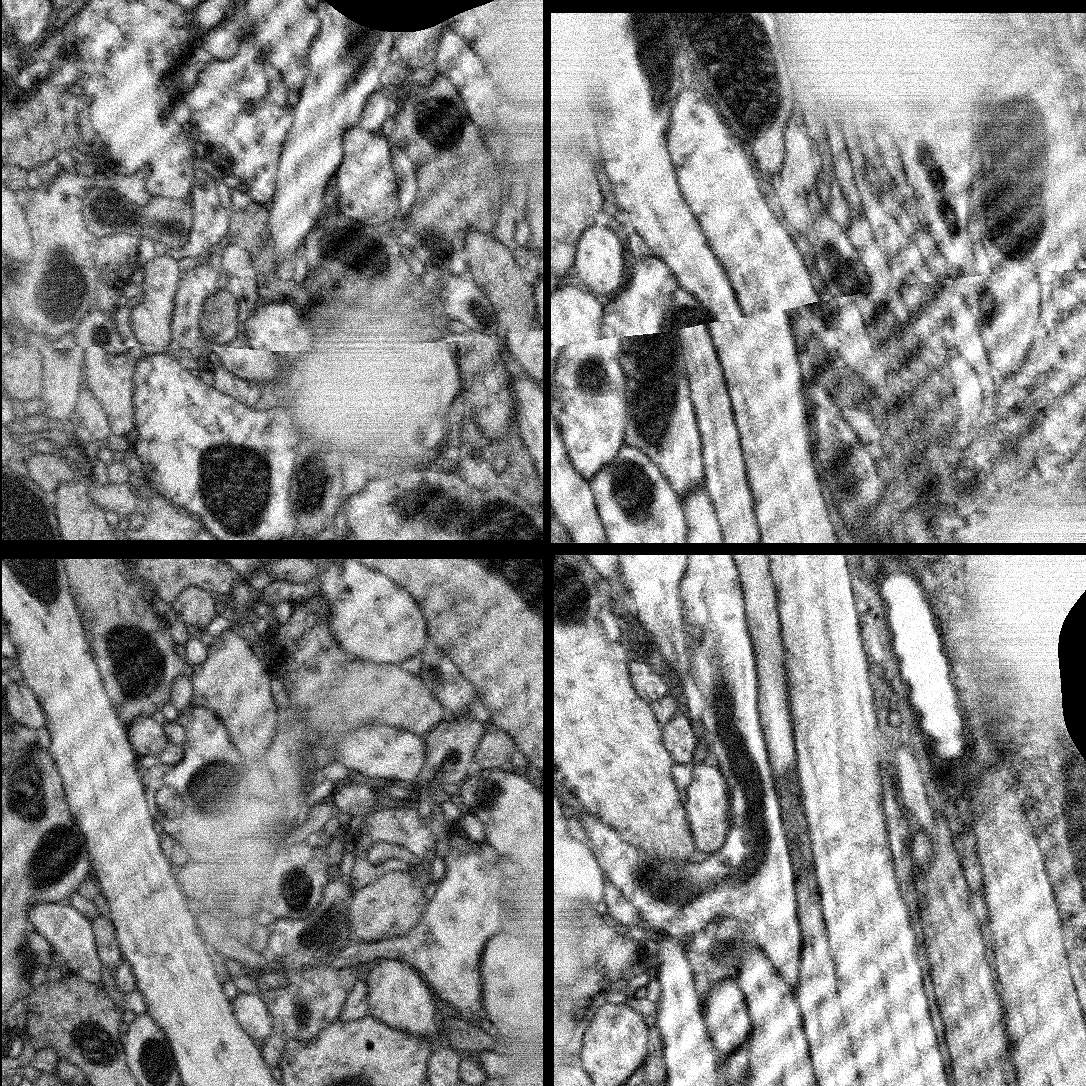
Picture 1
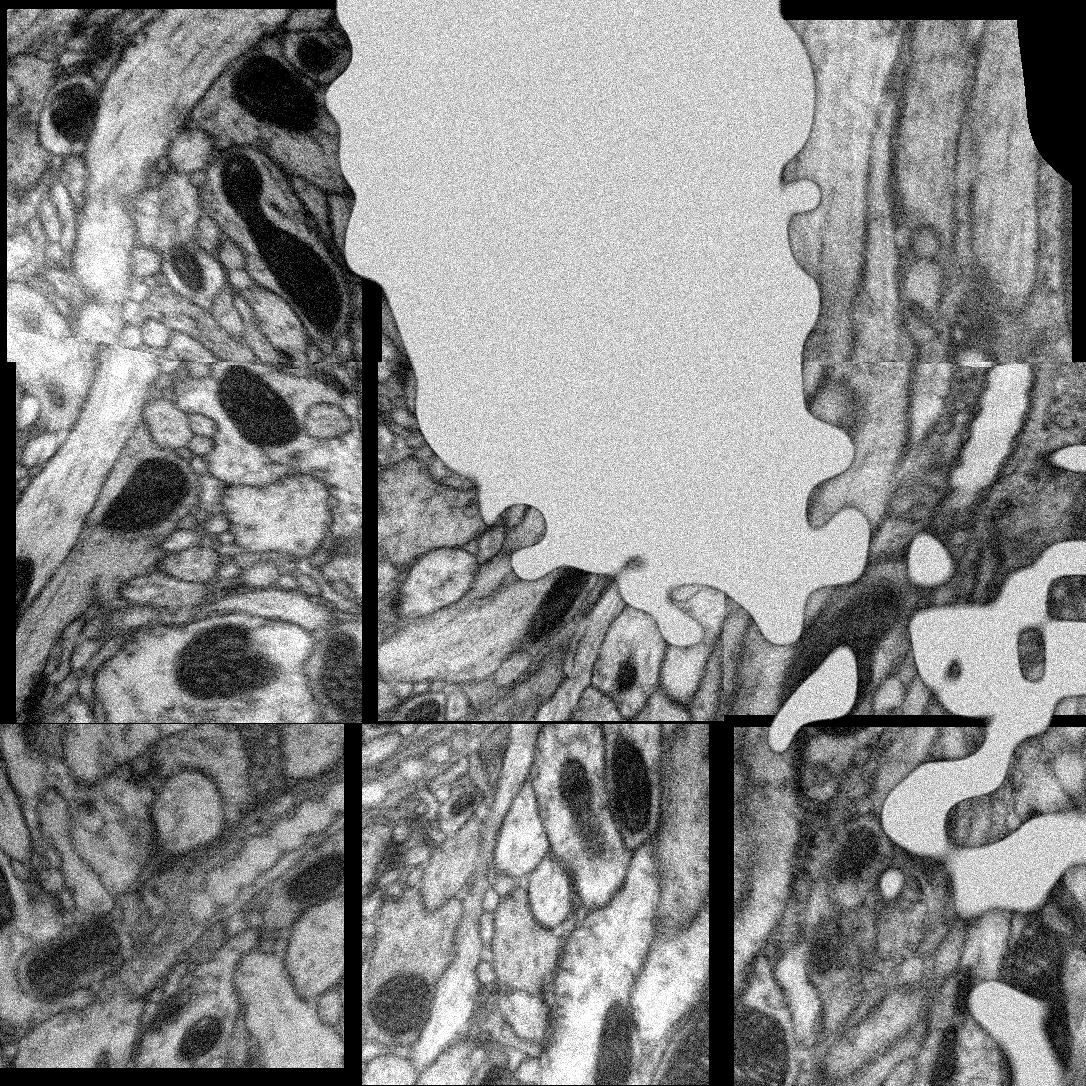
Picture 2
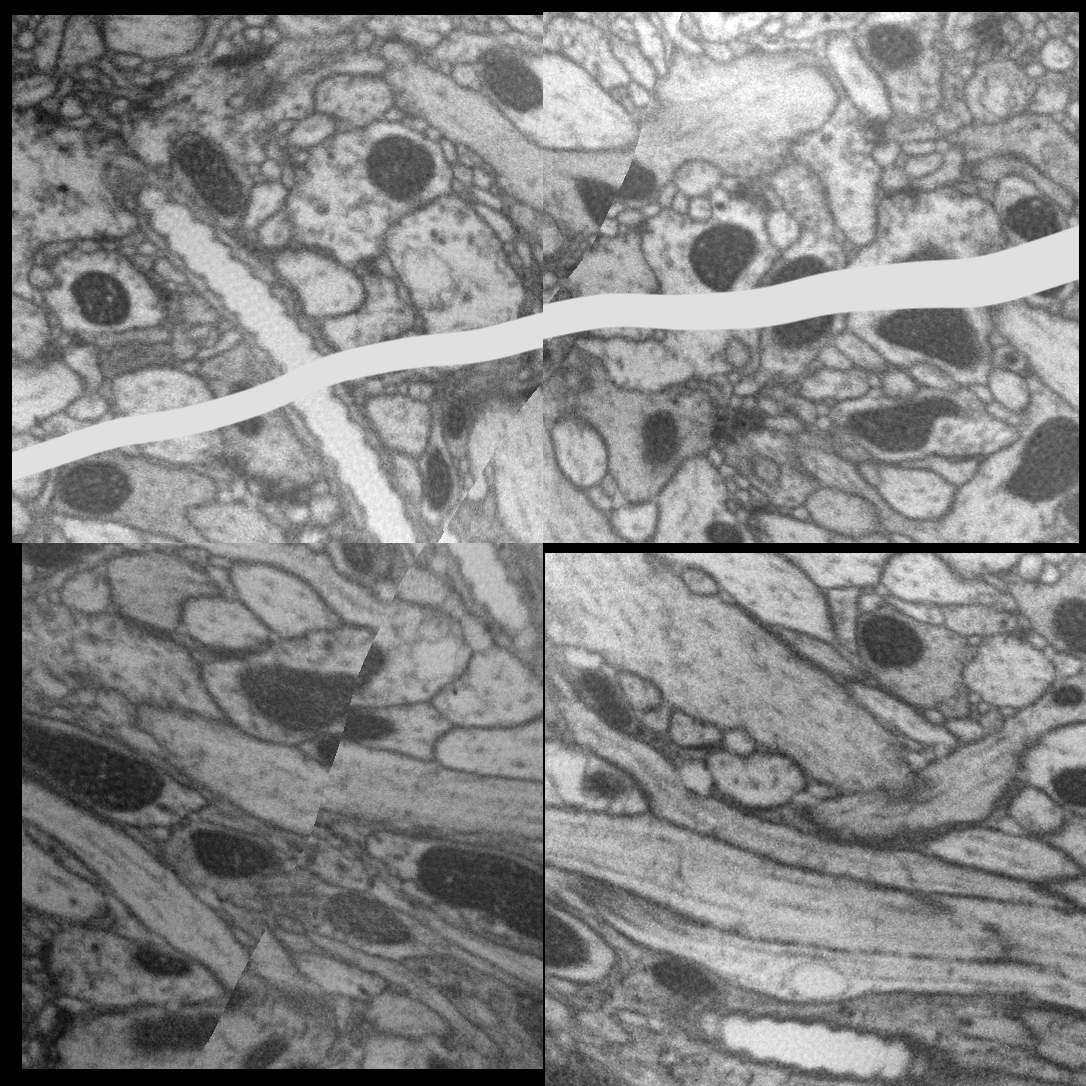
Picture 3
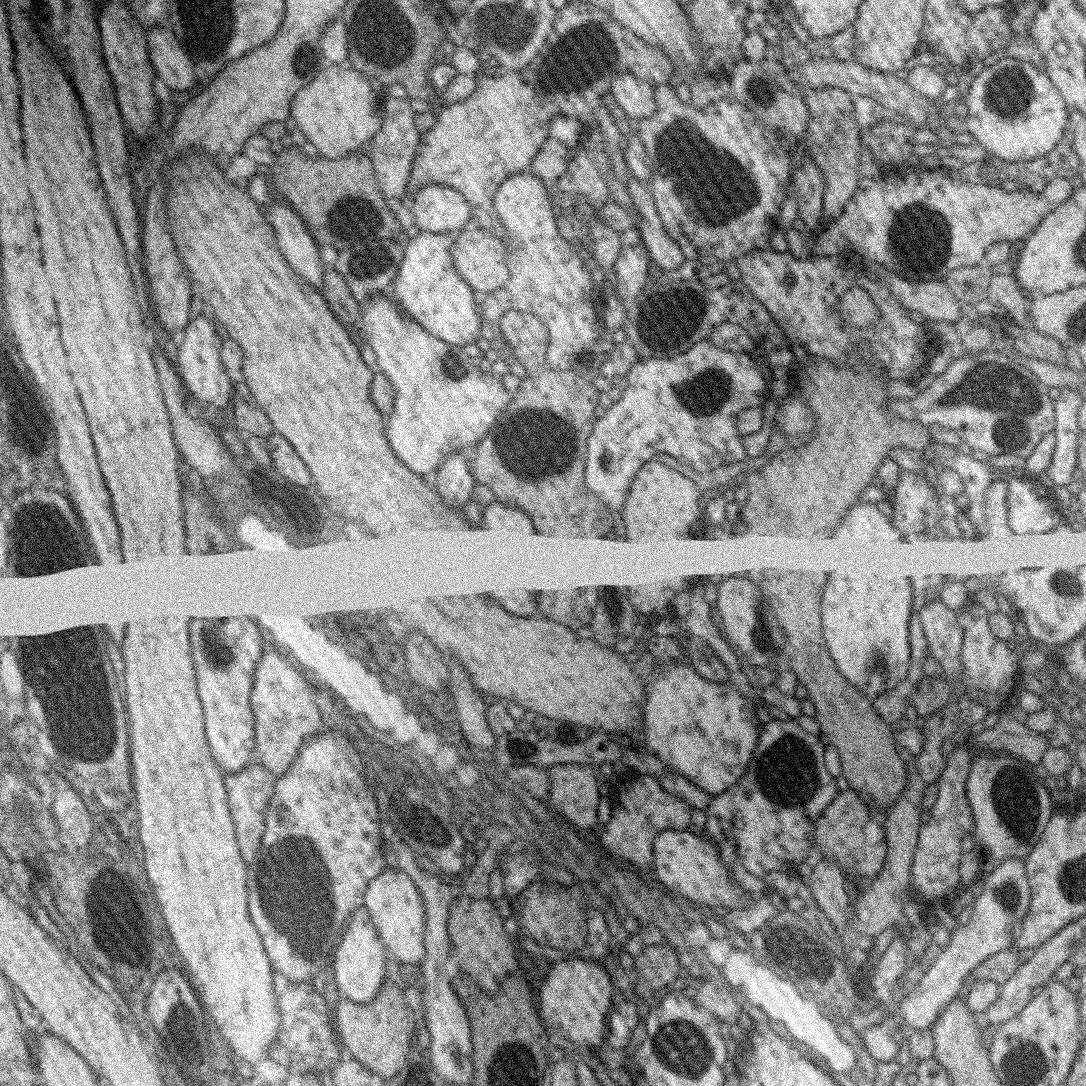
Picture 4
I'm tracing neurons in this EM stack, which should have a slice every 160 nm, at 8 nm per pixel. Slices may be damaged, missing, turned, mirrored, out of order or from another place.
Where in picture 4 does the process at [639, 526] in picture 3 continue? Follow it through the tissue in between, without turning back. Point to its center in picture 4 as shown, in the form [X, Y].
[455, 483]

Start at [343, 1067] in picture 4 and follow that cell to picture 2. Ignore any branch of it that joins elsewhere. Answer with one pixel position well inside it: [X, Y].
[527, 1012]

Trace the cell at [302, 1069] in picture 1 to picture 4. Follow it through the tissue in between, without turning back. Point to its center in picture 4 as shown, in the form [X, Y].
[477, 143]

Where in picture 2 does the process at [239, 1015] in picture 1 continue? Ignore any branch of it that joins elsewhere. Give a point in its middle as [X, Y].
[191, 151]

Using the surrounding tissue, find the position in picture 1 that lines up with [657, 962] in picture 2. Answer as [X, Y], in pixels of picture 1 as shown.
[701, 187]

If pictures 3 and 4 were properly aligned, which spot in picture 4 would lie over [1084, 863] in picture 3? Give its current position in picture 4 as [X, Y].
[130, 30]

